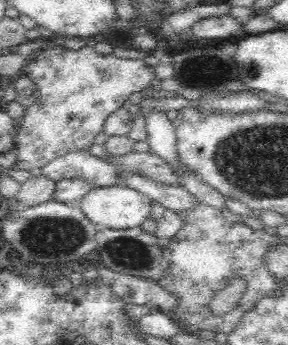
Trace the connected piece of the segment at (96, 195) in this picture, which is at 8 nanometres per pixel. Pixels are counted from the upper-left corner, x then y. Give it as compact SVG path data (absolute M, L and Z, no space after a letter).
M124 184L90 189L77 203L97 230L141 227L149 218L151 200Z

